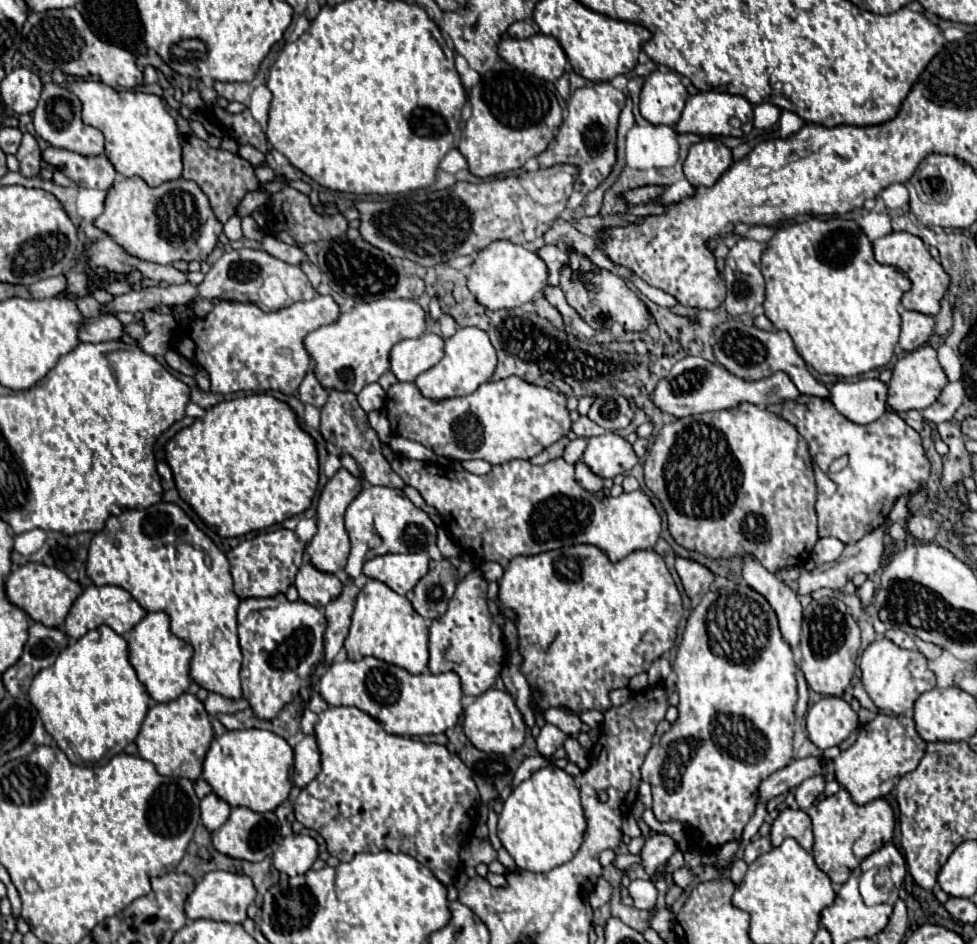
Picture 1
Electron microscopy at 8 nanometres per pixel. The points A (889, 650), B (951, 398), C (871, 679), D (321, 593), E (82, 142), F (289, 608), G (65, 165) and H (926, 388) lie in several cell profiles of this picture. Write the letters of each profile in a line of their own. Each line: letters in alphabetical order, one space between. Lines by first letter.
A C
B
D
E
F
G
H

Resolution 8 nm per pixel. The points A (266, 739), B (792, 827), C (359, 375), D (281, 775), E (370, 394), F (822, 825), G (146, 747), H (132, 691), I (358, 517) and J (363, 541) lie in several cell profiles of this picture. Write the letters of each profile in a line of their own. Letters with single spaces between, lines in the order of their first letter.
A D
B
C
E
F
G
H
I J

